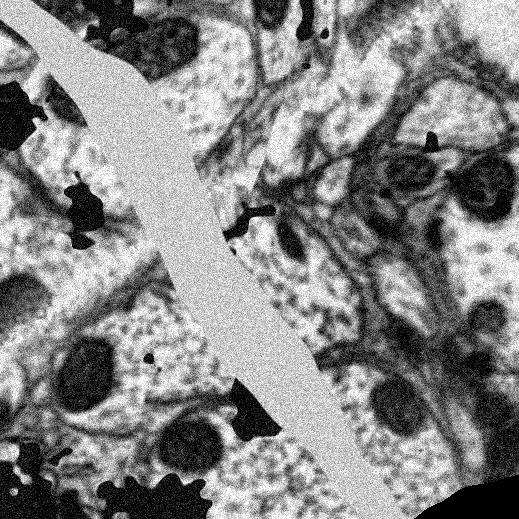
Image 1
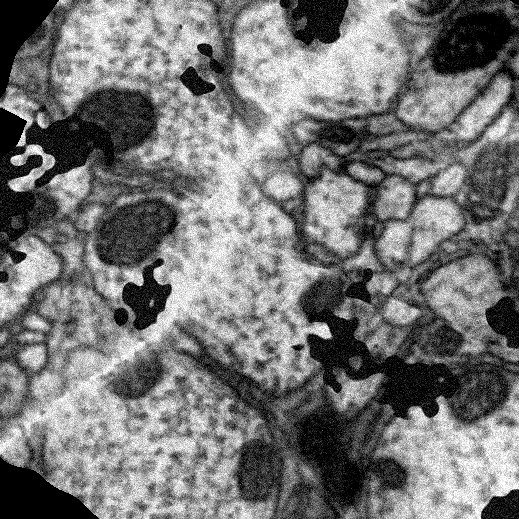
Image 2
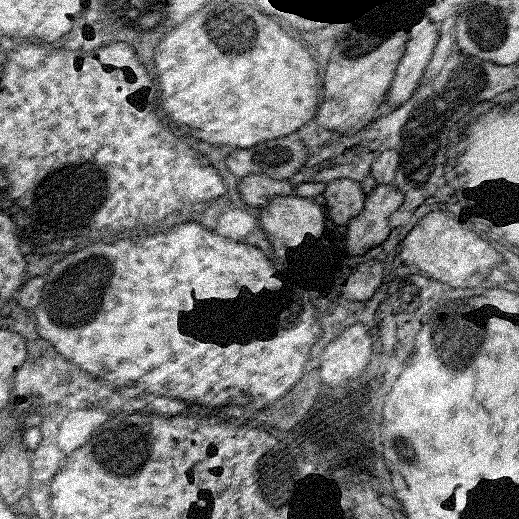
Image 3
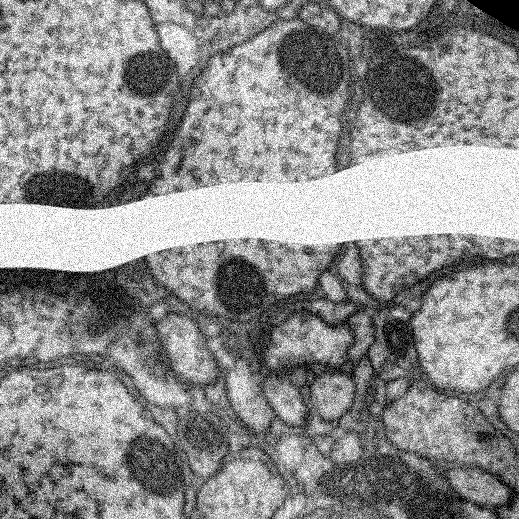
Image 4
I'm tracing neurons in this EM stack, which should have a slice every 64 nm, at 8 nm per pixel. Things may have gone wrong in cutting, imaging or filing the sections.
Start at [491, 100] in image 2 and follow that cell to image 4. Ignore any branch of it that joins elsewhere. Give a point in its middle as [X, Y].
[472, 483]

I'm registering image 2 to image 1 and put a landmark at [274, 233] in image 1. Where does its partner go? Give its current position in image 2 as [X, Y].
[315, 282]

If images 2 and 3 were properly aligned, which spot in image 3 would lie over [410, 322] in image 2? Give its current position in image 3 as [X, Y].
[370, 295]

